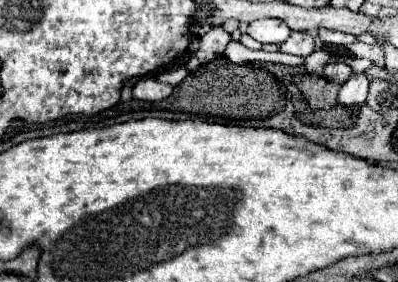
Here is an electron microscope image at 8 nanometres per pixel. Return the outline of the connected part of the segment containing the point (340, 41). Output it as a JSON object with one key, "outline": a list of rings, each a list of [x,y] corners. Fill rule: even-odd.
{"outline":[[[320,29],[320,31],[318,31],[318,37],[320,37],[324,43],[330,43],[330,45],[350,45],[350,43],[356,41],[354,35],[340,33],[340,31],[332,31],[332,29]]]}

